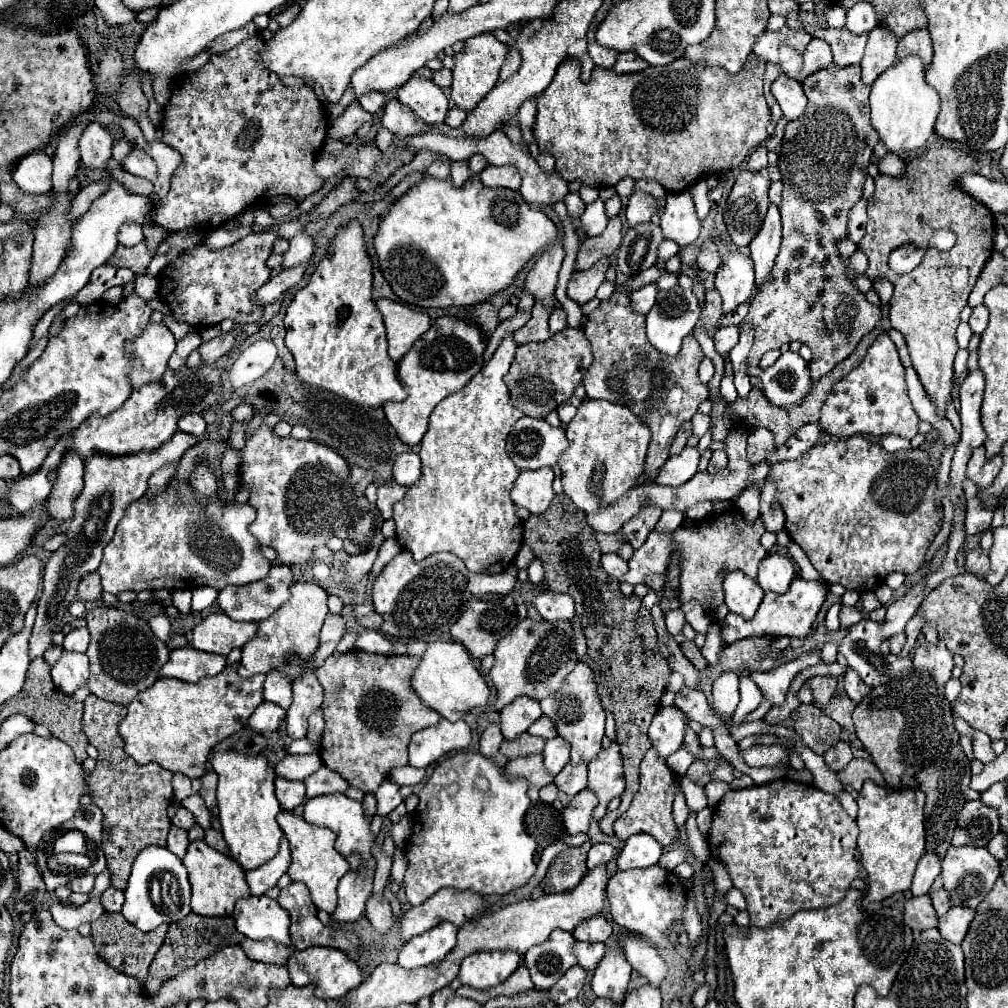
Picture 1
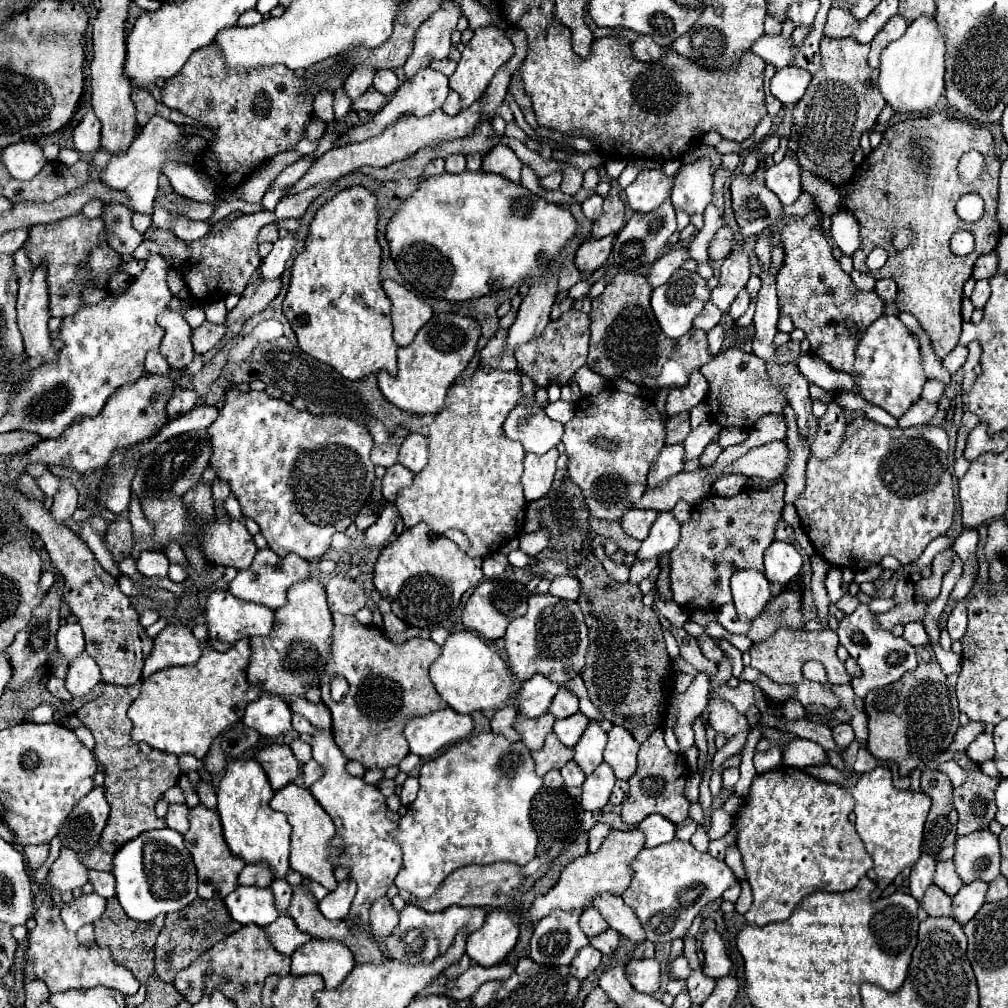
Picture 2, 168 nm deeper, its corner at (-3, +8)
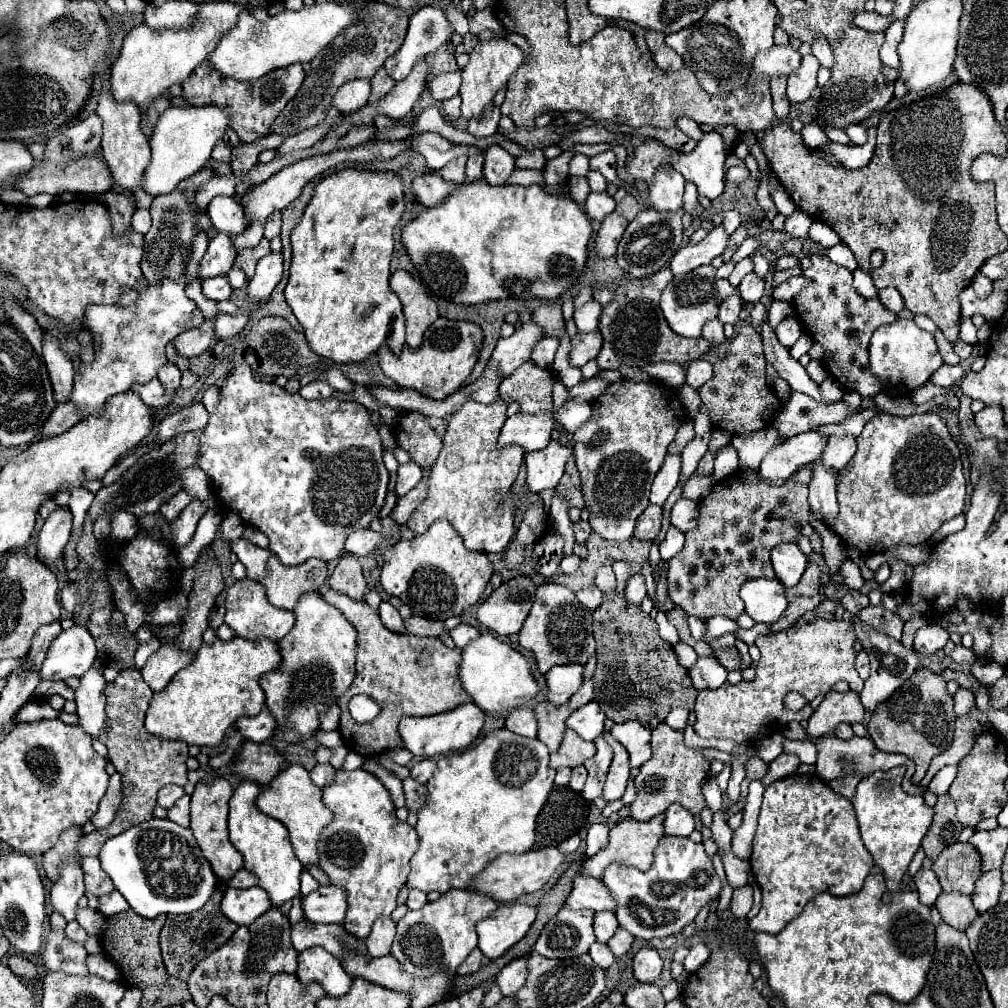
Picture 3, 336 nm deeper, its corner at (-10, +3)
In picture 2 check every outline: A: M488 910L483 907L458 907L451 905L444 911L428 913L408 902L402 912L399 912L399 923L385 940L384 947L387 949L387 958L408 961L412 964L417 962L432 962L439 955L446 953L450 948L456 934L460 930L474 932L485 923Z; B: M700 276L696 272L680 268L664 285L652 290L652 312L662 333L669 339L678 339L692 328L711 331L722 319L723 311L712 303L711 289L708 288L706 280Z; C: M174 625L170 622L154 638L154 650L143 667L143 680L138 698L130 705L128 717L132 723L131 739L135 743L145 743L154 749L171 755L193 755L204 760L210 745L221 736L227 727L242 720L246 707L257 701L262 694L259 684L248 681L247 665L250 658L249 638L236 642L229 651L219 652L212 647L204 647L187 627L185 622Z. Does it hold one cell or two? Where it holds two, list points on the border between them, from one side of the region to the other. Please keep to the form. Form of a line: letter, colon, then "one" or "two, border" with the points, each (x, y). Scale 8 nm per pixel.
A: one
B: two, border (710, 300), (693, 319), (693, 327)
C: two, border (204, 647), (195, 664), (168, 666), (156, 670), (143, 678)

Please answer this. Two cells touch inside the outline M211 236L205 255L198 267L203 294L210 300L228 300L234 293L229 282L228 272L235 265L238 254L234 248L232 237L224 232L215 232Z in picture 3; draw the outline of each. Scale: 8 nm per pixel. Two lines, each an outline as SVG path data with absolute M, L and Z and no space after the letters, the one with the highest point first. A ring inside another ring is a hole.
M215 232L211 236L205 255L198 267L198 277L213 277L228 275L229 270L235 265L238 254L234 248L232 237L224 232Z
M222 274L213 277L200 277L203 294L210 300L228 300L234 293L228 275Z

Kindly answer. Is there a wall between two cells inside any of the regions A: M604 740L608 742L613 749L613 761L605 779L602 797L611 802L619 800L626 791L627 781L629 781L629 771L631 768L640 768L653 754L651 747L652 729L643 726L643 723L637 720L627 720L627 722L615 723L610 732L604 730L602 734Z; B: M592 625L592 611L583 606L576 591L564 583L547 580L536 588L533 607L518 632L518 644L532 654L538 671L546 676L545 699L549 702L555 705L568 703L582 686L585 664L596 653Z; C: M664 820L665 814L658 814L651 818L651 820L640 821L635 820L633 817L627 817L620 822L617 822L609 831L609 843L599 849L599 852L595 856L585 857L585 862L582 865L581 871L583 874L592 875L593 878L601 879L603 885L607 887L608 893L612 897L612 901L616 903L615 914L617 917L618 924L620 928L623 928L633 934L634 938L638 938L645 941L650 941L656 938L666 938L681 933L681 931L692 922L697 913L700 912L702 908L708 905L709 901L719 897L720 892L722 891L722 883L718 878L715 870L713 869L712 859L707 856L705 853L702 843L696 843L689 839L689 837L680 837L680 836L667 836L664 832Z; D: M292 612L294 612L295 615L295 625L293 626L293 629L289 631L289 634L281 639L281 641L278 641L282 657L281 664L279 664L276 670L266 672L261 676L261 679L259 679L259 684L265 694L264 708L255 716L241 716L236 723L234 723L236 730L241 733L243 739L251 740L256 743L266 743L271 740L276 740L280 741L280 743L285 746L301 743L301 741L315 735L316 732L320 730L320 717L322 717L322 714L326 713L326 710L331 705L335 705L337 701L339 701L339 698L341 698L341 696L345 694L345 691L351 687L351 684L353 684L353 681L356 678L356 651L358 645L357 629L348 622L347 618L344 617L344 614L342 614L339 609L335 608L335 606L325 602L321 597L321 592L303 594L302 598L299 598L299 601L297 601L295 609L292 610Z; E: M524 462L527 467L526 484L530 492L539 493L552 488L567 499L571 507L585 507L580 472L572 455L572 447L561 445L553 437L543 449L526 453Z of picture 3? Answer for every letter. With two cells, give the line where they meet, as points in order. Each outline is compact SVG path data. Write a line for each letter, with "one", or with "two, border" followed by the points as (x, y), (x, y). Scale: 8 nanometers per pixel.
A: two, border (610, 730), (610, 733), (628, 753), (629, 764), (632, 767)
B: two, border (584, 665), (578, 662), (555, 664), (545, 674)
C: two, border (664, 834), (647, 869), (613, 860), (604, 868), (600, 878)
D: two, border (265, 705), (274, 722), (271, 739)
E: two, border (572, 455), (566, 460), (563, 473), (554, 488)

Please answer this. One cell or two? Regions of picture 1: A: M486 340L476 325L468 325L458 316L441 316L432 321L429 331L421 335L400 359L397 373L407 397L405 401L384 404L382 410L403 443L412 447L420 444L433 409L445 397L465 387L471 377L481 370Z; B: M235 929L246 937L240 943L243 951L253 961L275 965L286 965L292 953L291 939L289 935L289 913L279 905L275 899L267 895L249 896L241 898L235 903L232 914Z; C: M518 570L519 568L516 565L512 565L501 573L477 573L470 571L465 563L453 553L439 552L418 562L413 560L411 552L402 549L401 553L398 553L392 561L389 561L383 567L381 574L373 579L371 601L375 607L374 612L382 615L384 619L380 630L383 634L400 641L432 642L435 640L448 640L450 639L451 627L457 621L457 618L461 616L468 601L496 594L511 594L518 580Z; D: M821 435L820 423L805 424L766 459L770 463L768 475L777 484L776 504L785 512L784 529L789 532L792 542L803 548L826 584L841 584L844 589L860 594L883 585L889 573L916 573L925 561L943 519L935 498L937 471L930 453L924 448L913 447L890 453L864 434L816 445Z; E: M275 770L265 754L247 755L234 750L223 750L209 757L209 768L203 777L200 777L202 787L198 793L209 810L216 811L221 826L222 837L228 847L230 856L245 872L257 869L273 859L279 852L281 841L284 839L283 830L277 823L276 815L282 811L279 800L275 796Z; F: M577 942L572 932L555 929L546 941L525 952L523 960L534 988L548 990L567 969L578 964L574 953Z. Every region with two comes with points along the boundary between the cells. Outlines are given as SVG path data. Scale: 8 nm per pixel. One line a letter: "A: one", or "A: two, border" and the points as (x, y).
A: one
B: two, border (246, 938), (255, 940), (268, 938), (283, 946), (290, 946)
C: one
D: two, border (815, 443), (803, 455), (770, 464)
E: two, border (209, 767), (214, 770), (217, 776), (215, 809)
F: one

